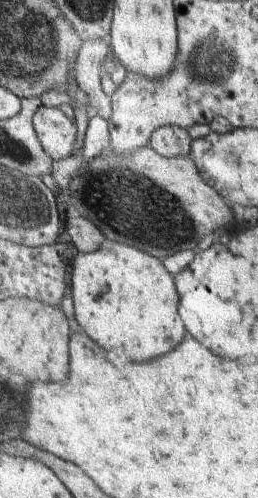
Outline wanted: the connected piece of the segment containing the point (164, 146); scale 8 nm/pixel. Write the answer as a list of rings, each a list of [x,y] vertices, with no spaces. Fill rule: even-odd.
[[[170,125],[158,128],[151,138],[151,146],[168,158],[190,156],[194,139],[190,138],[186,128]]]

